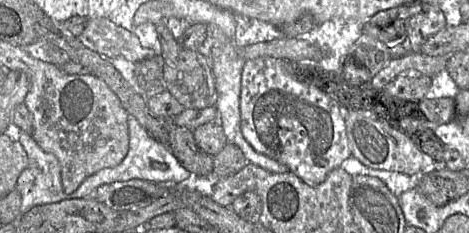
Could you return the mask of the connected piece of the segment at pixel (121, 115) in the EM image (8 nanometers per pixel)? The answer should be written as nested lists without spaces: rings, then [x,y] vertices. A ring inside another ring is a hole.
[[[23,49],[23,55],[18,55],[17,63],[18,67],[16,67],[16,71],[24,72],[30,80],[30,89],[24,99],[23,104],[28,108],[29,112],[32,115],[33,129],[31,132],[31,136],[45,152],[55,155],[56,158],[58,159],[61,167],[62,188],[65,193],[68,194],[75,191],[87,177],[93,175],[99,170],[108,167],[114,167],[123,161],[129,150],[129,132],[128,132],[129,114],[122,106],[116,94],[109,88],[109,86],[102,79],[96,77],[93,74],[85,74],[85,75],[65,74],[60,67],[52,63],[42,62],[38,59],[35,59],[31,57],[24,49]]]

